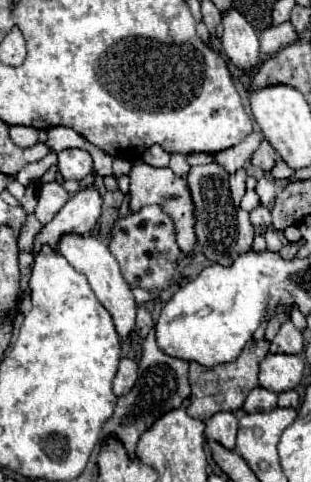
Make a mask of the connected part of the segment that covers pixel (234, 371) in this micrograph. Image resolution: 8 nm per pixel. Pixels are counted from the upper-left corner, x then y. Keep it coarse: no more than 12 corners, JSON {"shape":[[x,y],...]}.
{"shape":[[249,340],[233,362],[191,362],[187,414],[239,410],[259,386],[269,342]]}

